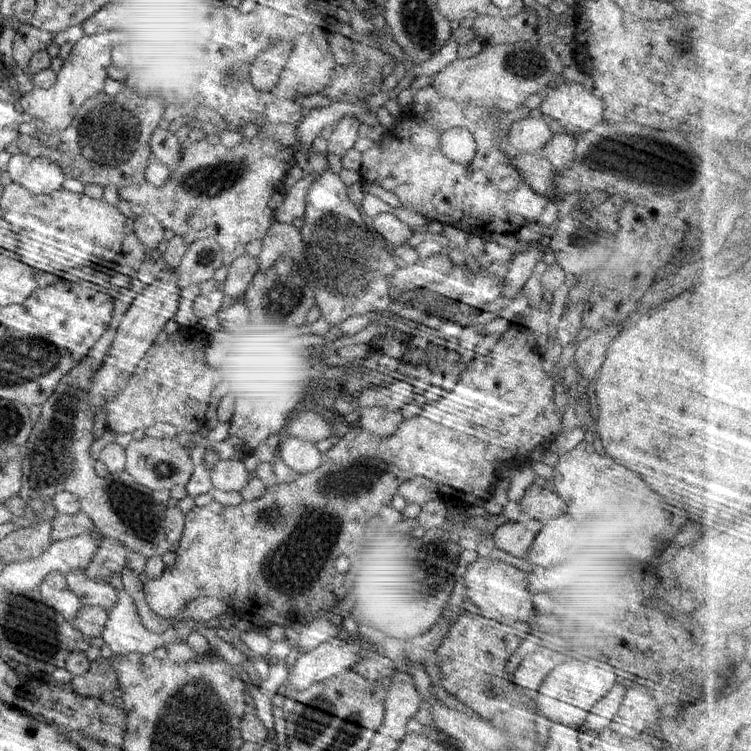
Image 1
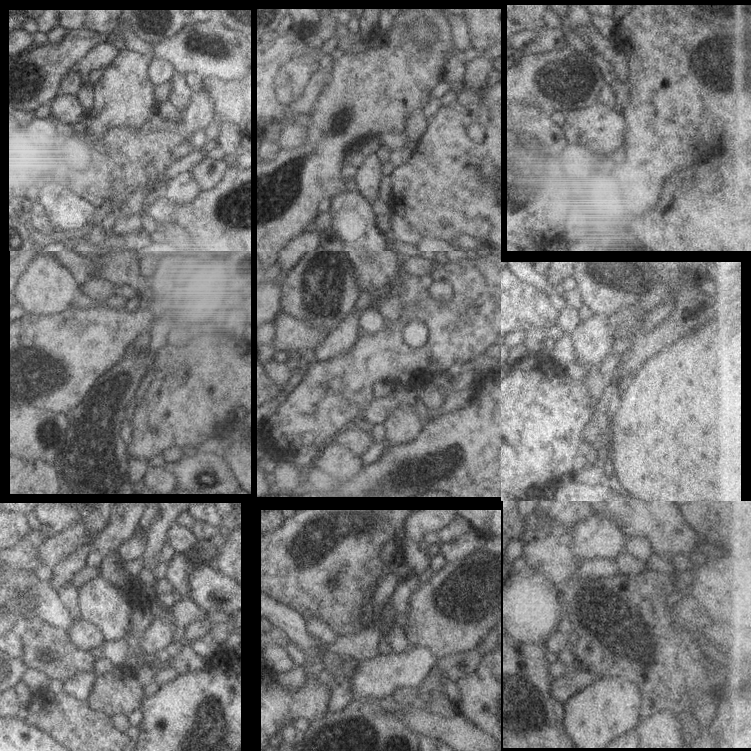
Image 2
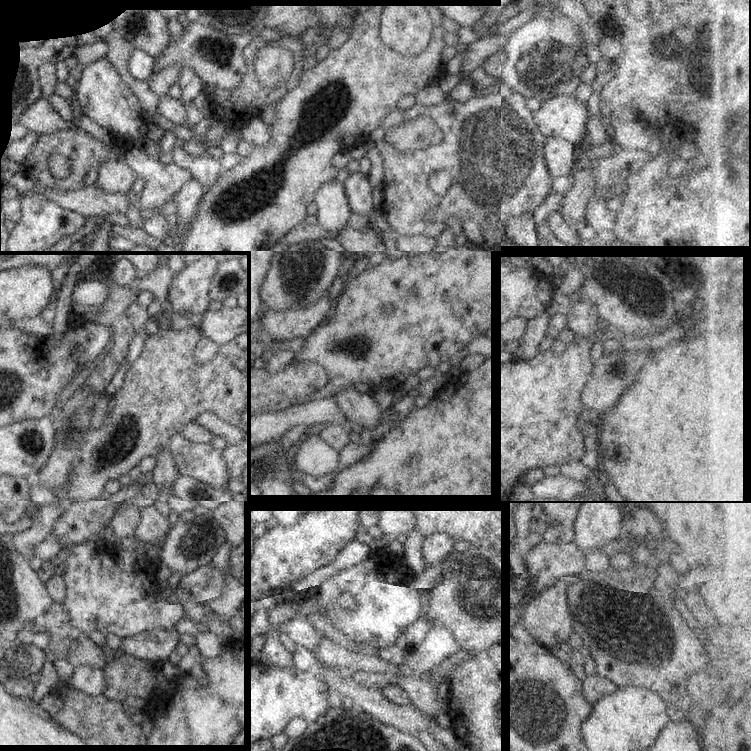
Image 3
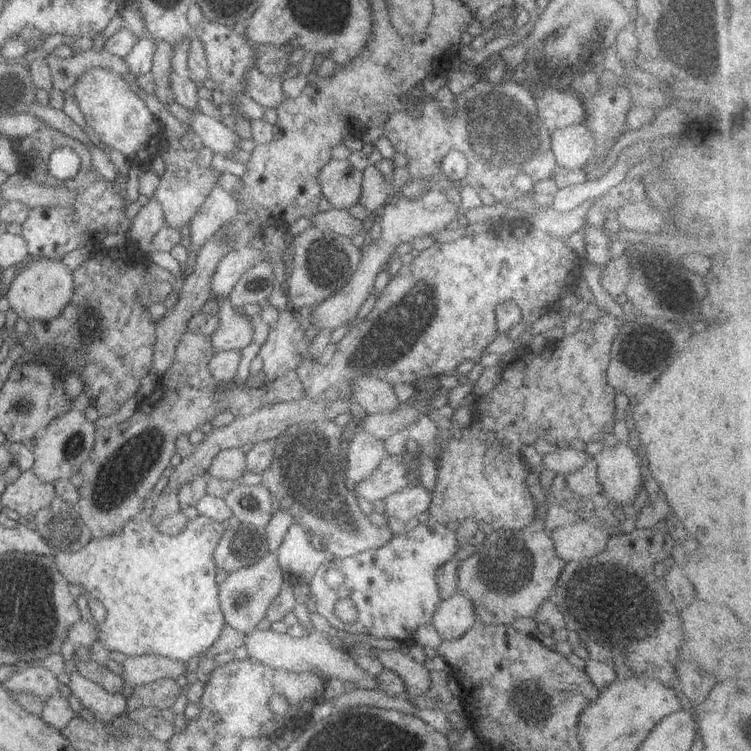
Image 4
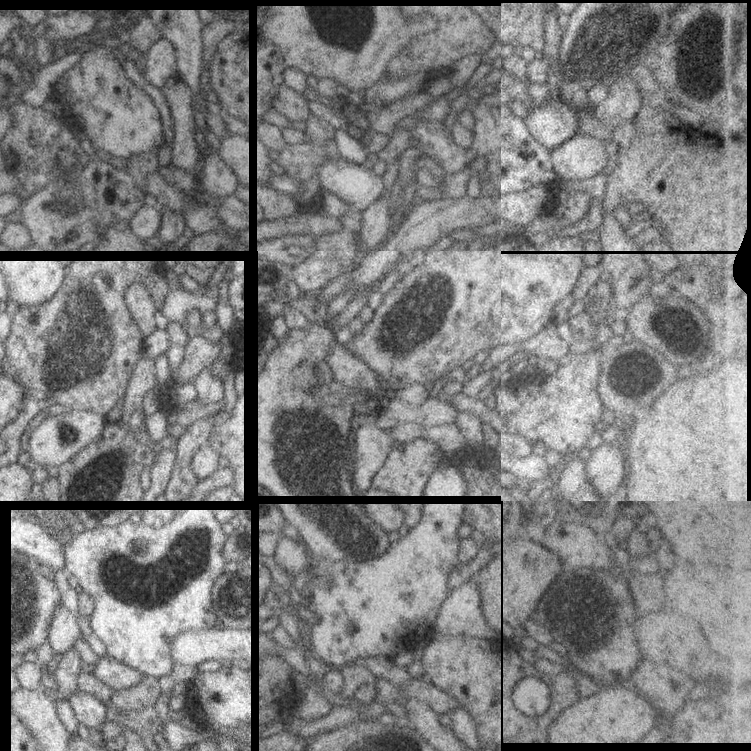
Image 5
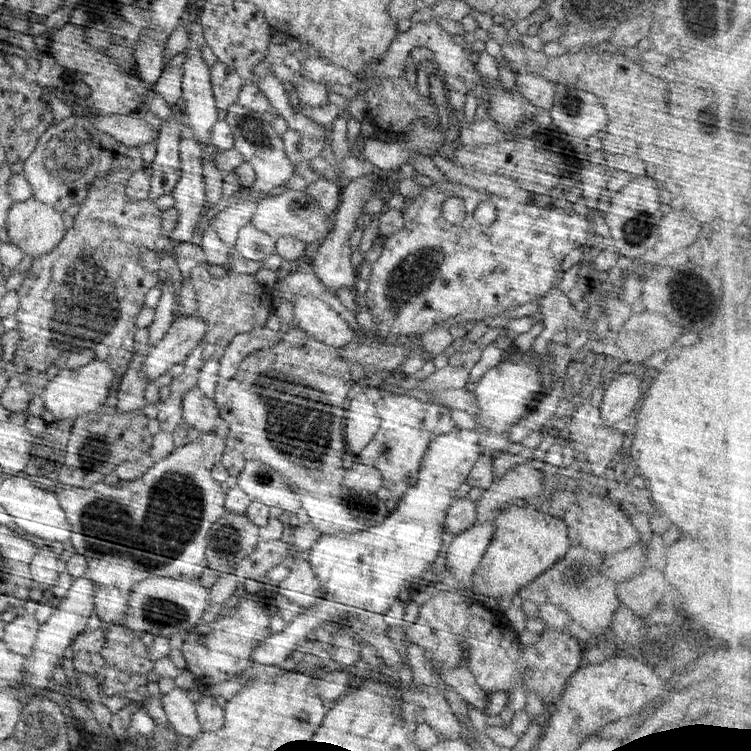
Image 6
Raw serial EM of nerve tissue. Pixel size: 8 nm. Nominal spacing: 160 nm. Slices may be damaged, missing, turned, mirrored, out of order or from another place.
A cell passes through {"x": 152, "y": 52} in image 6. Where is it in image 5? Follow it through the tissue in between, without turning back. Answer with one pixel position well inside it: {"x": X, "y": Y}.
{"x": 161, "y": 63}

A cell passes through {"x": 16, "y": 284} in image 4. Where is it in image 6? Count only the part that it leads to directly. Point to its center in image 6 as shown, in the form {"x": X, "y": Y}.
{"x": 37, "y": 229}

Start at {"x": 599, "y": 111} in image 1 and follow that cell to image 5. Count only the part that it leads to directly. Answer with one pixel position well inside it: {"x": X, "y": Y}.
{"x": 554, "y": 123}

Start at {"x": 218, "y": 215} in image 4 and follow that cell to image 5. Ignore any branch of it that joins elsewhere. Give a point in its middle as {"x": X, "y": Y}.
{"x": 235, "y": 215}

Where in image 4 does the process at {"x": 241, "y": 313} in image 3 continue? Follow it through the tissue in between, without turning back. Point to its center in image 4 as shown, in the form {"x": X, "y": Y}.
{"x": 235, "y": 331}

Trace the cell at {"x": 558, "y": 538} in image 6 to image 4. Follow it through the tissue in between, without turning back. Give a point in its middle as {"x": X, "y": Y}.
{"x": 513, "y": 573}

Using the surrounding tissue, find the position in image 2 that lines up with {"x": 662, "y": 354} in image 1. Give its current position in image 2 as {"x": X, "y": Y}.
{"x": 676, "y": 385}

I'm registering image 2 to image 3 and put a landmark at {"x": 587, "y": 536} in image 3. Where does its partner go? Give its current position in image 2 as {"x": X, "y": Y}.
{"x": 593, "y": 531}

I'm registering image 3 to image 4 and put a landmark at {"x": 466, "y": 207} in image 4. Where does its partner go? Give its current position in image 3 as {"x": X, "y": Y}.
{"x": 456, "y": 221}

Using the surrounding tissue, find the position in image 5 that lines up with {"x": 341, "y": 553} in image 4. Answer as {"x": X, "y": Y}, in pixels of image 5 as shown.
{"x": 332, "y": 557}

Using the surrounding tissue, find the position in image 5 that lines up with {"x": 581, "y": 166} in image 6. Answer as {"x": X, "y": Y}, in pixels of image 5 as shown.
{"x": 585, "y": 209}

